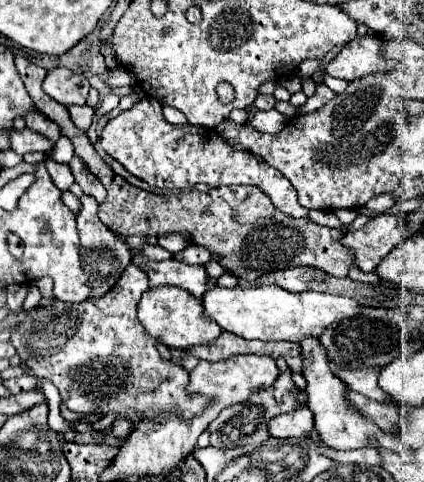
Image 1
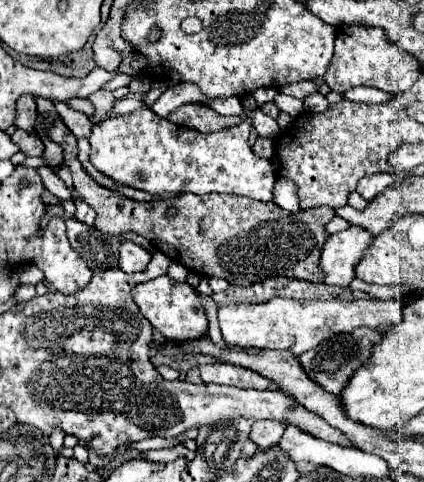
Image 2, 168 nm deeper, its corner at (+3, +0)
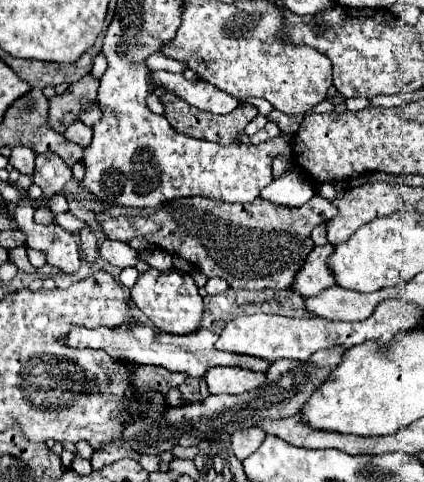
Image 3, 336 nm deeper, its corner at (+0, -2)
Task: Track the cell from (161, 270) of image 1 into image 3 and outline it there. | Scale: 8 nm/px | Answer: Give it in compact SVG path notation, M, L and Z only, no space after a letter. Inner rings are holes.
M105 239L99 245L99 255L101 259L105 259L107 263L123 269L123 267L135 267L137 265L137 251L133 251L127 243L123 241L111 241Z

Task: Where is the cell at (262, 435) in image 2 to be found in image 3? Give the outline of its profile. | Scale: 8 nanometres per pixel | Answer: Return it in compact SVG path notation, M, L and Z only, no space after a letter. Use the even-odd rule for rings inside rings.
M241 429L241 431L233 431L231 433L231 449L233 455L243 461L245 457L249 457L251 453L257 451L257 447L263 443L265 439L265 431L263 429Z

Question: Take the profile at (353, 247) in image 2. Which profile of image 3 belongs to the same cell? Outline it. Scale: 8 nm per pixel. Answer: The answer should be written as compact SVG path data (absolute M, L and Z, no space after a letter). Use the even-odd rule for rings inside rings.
M329 243L323 247L313 247L291 283L293 293L313 297L319 291L335 285L335 279L331 279L331 271L327 271L327 255L331 255L331 247L333 245Z

